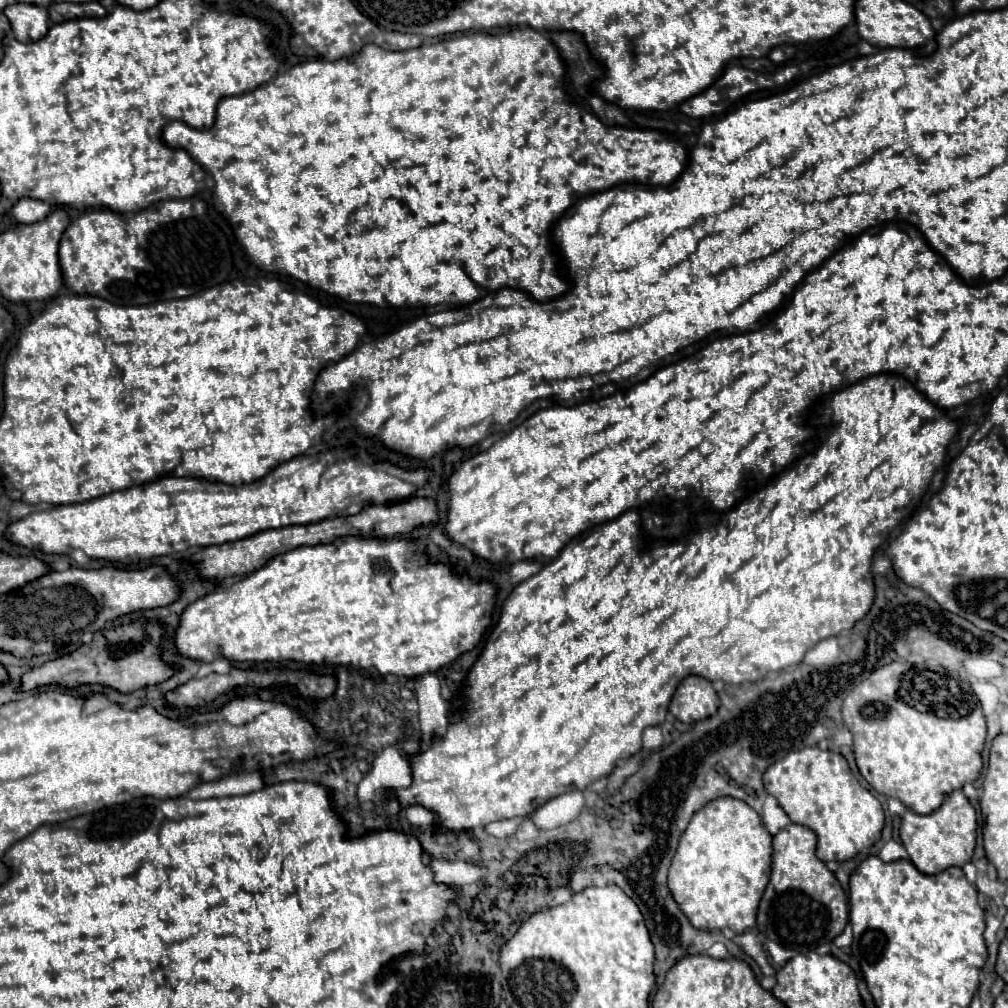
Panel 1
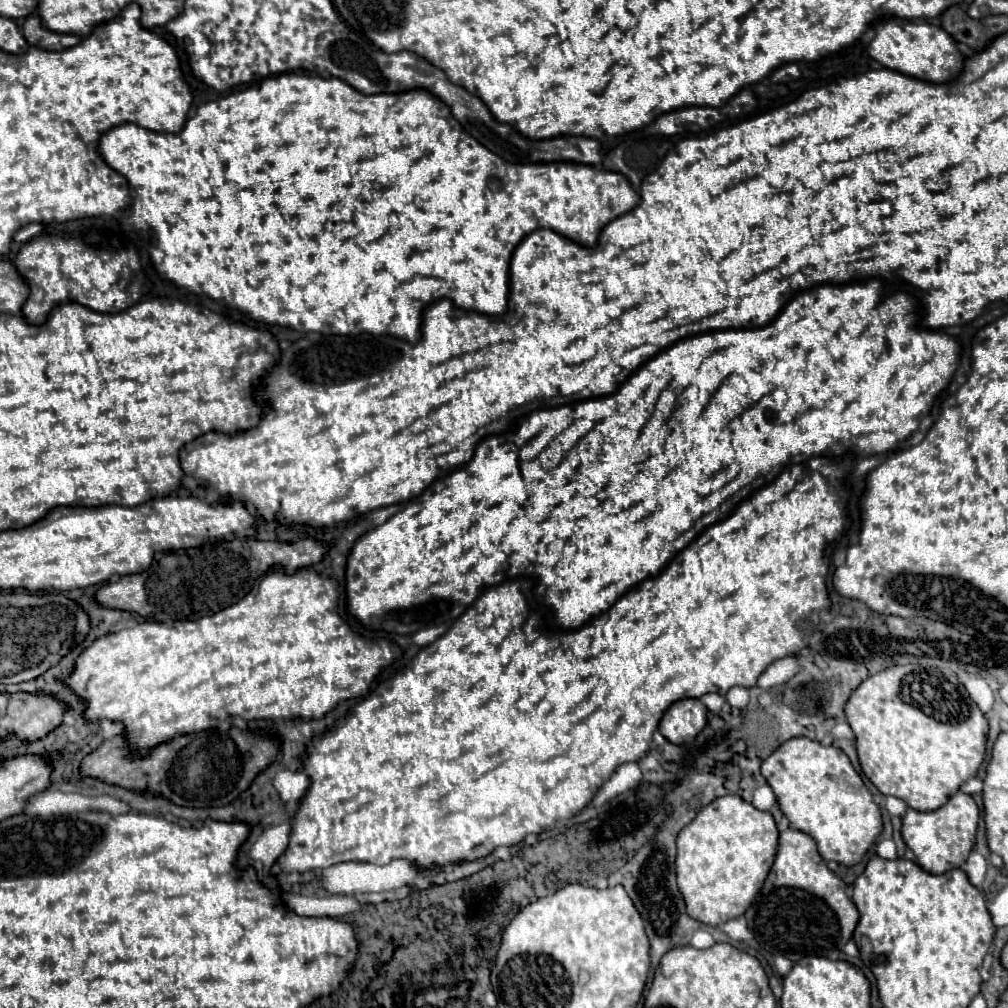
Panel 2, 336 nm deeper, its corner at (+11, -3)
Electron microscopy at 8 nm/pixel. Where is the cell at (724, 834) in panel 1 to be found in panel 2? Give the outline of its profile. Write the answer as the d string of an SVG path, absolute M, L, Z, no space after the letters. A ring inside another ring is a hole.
M724 795L708 803L698 811L692 823L688 823L676 839L678 855L676 855L676 879L678 889L686 901L686 911L692 919L702 921L706 925L720 925L730 919L742 917L750 907L752 899L760 891L776 855L778 847L778 829L770 813L758 811L738 795Z

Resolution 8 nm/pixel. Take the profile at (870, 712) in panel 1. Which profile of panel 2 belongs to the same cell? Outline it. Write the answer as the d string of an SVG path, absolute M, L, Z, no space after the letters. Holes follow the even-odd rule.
M894 665L882 669L858 685L844 713L856 735L856 751L864 775L880 793L894 795L916 811L934 811L942 807L964 781L978 773L984 761L988 721L956 675L946 679L936 669L924 669L920 665Z

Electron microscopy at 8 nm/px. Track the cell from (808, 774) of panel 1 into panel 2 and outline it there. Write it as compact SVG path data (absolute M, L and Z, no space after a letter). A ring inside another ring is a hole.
M796 737L786 743L782 743L764 763L762 763L762 775L772 787L780 811L786 815L790 825L798 831L808 833L816 845L818 853L824 861L836 861L842 865L856 865L868 851L868 847L876 841L876 837L882 831L882 817L878 805L872 801L870 791L866 789L860 775L854 771L850 759L842 749L836 747L824 747L818 741L810 741L806 737Z

